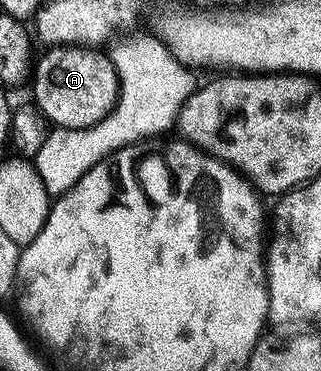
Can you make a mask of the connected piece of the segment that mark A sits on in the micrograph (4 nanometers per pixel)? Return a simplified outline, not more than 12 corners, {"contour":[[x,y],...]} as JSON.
{"contour":[[49,47],[32,100],[64,130],[90,128],[118,101],[97,47]]}

